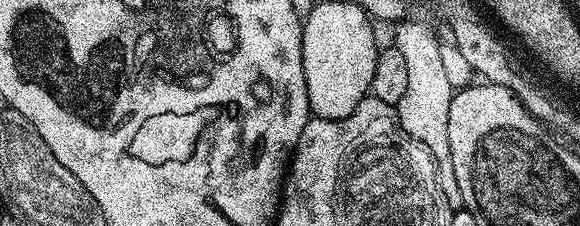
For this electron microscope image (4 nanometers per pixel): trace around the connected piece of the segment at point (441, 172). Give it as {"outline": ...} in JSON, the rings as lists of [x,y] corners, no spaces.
{"outline":[[[403,20],[393,27],[392,45],[408,63],[408,92],[404,92],[396,104],[398,119],[408,136],[420,140],[424,148],[432,152],[440,192],[444,192],[444,200],[448,200],[451,210],[460,210],[463,209],[460,184],[456,184],[456,172],[452,172],[452,152],[448,148],[448,108],[452,108],[456,89],[448,84],[446,71],[443,71],[443,43],[424,23],[410,21]]]}

